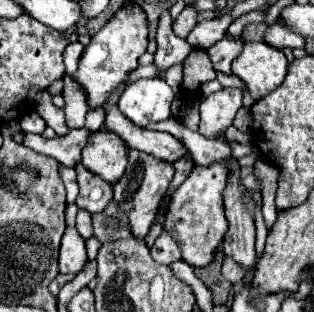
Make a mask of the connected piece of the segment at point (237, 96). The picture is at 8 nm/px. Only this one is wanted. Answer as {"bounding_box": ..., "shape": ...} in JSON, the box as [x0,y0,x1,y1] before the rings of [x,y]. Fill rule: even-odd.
{"bounding_box":[199,88,241,138],"shape":[[[223,88],[199,102],[199,134],[205,138],[217,138],[233,124],[237,110],[241,108],[241,90]]]}

